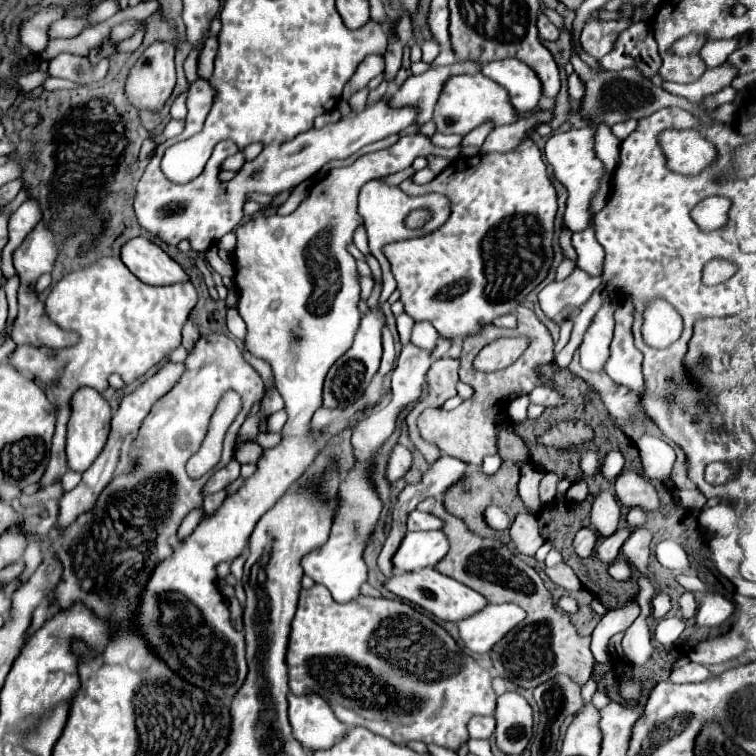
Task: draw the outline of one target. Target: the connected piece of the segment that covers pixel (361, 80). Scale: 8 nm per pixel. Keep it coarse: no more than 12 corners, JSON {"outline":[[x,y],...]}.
{"outline":[[367,56],[343,90],[349,100],[385,70],[383,56]]}

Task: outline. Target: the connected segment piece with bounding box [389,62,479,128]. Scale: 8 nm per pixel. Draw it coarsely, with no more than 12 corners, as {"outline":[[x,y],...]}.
{"outline":[[455,62],[409,76],[391,108],[419,110],[417,128],[433,116],[447,78],[475,74],[479,64]]}

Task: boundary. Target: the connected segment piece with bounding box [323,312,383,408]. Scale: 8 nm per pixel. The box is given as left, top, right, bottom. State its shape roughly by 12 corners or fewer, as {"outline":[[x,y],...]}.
{"outline":[[361,318],[353,346],[331,366],[323,406],[347,408],[381,362],[381,318]]}

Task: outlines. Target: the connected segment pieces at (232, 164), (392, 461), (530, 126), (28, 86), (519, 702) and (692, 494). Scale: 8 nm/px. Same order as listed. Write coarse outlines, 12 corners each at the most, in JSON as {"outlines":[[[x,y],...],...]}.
{"outlines":[[[243,152],[223,162],[223,168],[237,172],[245,164]],[[399,444],[389,458],[387,478],[395,482],[413,466],[413,452]],[[549,112],[531,114],[497,126],[481,152],[509,152],[549,120]],[[35,70],[33,74],[17,78],[21,92],[37,88],[47,74]],[[519,692],[497,698],[497,746],[521,754],[533,710]],[[679,490],[683,508],[703,508],[707,498],[697,490]]]}

